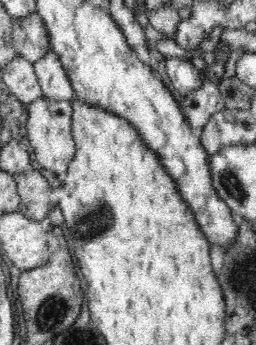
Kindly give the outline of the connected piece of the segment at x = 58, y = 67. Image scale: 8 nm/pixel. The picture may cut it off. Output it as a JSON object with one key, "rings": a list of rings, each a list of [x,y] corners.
{"rings":[[[54,50],[48,51],[33,63],[41,95],[50,100],[74,100],[75,91],[66,70]]]}

